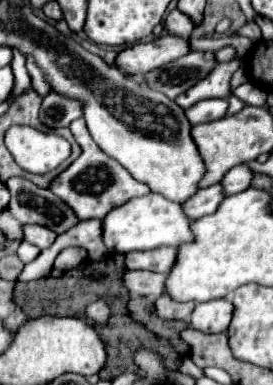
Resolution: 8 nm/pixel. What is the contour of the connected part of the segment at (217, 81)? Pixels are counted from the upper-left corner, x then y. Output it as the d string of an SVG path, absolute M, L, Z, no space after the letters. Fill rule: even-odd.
M235 57L233 61L217 61L215 67L211 69L211 73L201 79L197 85L193 85L189 91L181 93L175 103L181 105L181 109L189 109L191 105L195 105L201 99L211 99L211 97L229 97L231 89L229 89L229 79L231 75L239 69L239 57Z

